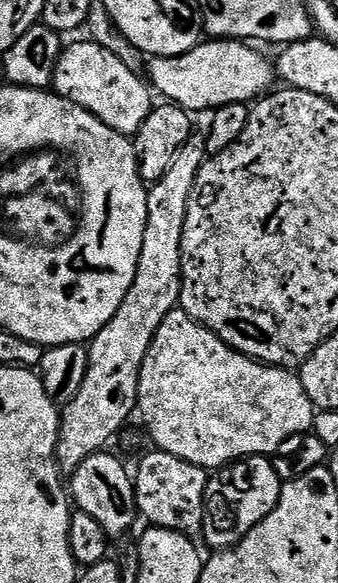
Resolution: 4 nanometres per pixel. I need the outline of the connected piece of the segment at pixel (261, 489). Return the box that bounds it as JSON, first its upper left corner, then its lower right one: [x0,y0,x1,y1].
[203,457,283,550]

